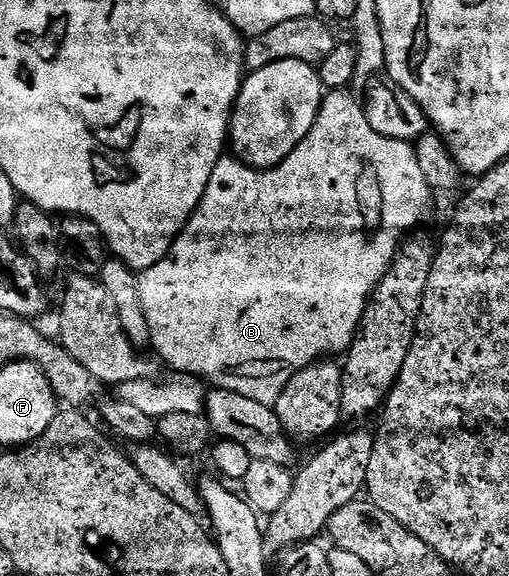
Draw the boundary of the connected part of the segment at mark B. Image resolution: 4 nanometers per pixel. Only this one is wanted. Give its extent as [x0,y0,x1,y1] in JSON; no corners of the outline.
[138,98,433,407]

